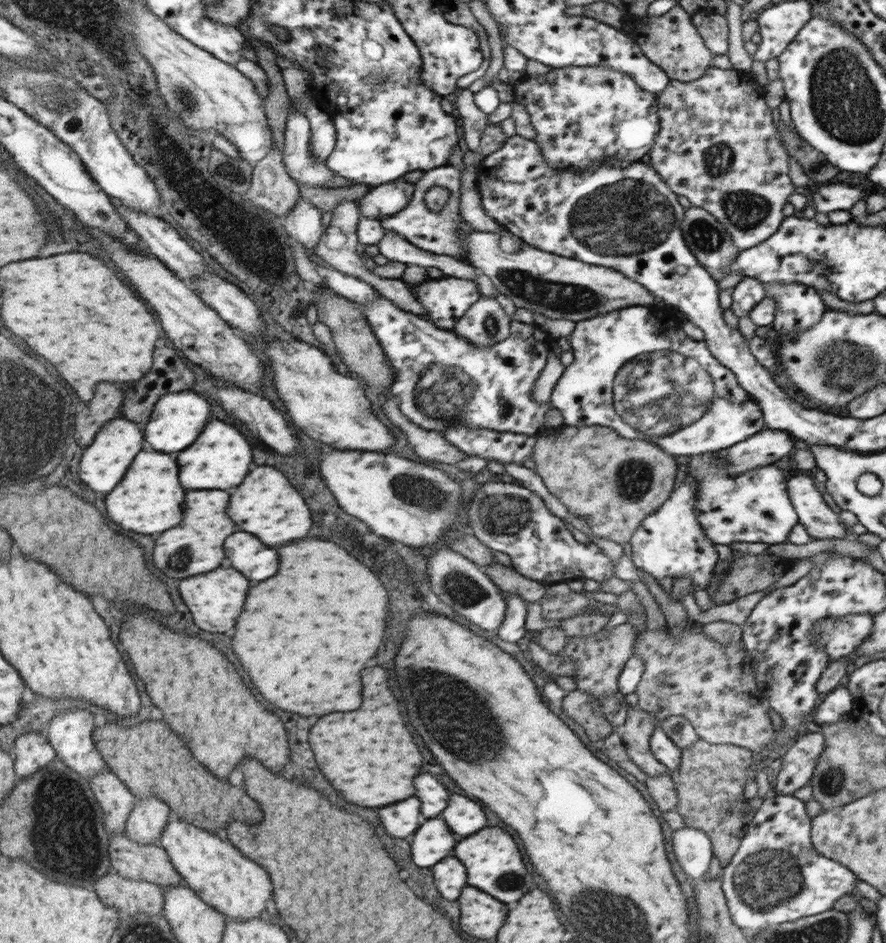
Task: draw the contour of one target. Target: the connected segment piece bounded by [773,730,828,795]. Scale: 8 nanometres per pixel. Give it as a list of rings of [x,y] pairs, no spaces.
[[[821,730],[798,736],[782,758],[773,793],[790,795],[808,785],[826,742]]]

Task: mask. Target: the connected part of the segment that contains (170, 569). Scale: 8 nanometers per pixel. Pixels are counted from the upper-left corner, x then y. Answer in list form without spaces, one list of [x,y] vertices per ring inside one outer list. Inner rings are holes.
[[[214,490],[214,492],[190,492],[190,516],[186,524],[166,532],[154,548],[154,564],[158,564],[164,574],[172,578],[188,578],[194,574],[206,574],[214,568],[222,568],[226,556],[226,540],[236,534],[238,524],[228,514],[232,502],[232,492]]]

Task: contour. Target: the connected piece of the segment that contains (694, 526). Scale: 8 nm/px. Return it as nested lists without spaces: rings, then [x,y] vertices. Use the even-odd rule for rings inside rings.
[[[687,474],[684,475],[683,483],[669,496],[669,500],[649,515],[629,540],[632,547],[631,560],[638,569],[648,572],[657,581],[666,576],[672,576],[674,580],[688,576],[692,579],[693,591],[696,587],[706,589],[714,572],[721,568],[714,542],[704,534],[704,528],[696,518],[694,501],[694,476]]]

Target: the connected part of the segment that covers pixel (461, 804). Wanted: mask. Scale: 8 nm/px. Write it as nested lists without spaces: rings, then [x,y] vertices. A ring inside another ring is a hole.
[[[454,794],[454,804],[450,804],[450,812],[442,818],[450,820],[450,828],[460,836],[472,836],[488,824],[482,806],[460,794]]]

